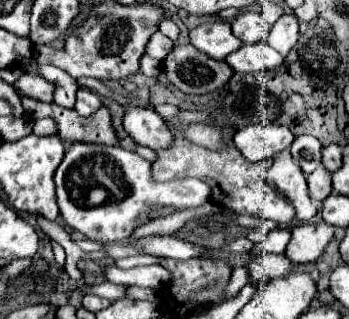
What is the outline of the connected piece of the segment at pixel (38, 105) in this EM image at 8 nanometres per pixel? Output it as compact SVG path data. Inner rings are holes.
M22 98L22 104L26 112L34 118L46 118L50 116L58 132L56 136L60 140L66 140L70 144L80 142L80 144L106 144L106 146L120 146L116 130L112 126L112 114L106 106L100 106L94 114L90 116L80 116L74 108L62 108L54 102L34 102L30 98Z

